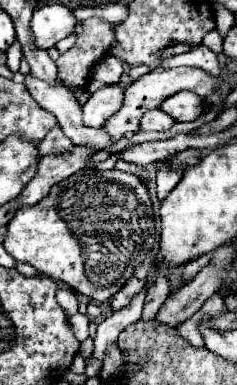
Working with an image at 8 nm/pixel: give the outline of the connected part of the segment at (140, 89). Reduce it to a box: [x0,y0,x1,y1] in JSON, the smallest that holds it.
[103,67,217,143]

